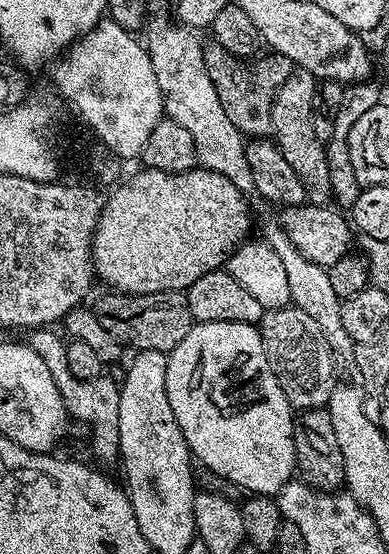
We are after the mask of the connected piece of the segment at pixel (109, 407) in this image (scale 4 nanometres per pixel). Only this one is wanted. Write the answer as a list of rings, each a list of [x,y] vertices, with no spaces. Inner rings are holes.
[[[34,329],[29,332],[28,345],[48,365],[48,373],[56,381],[56,389],[60,389],[60,397],[66,406],[67,416],[71,420],[79,419],[82,423],[90,423],[90,447],[94,455],[99,459],[97,462],[114,463],[119,462],[118,454],[118,414],[120,413],[120,387],[107,377],[96,379],[81,379],[75,377],[68,370],[66,360],[66,343],[63,336],[57,335],[54,329]]]

